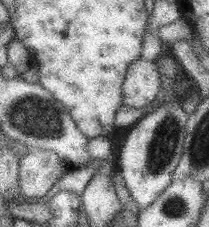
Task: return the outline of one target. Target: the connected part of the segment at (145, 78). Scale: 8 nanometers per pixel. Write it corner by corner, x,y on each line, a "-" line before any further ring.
141,56
130,62
123,83
123,104
131,108
148,106
160,92
160,74
155,62
144,60

